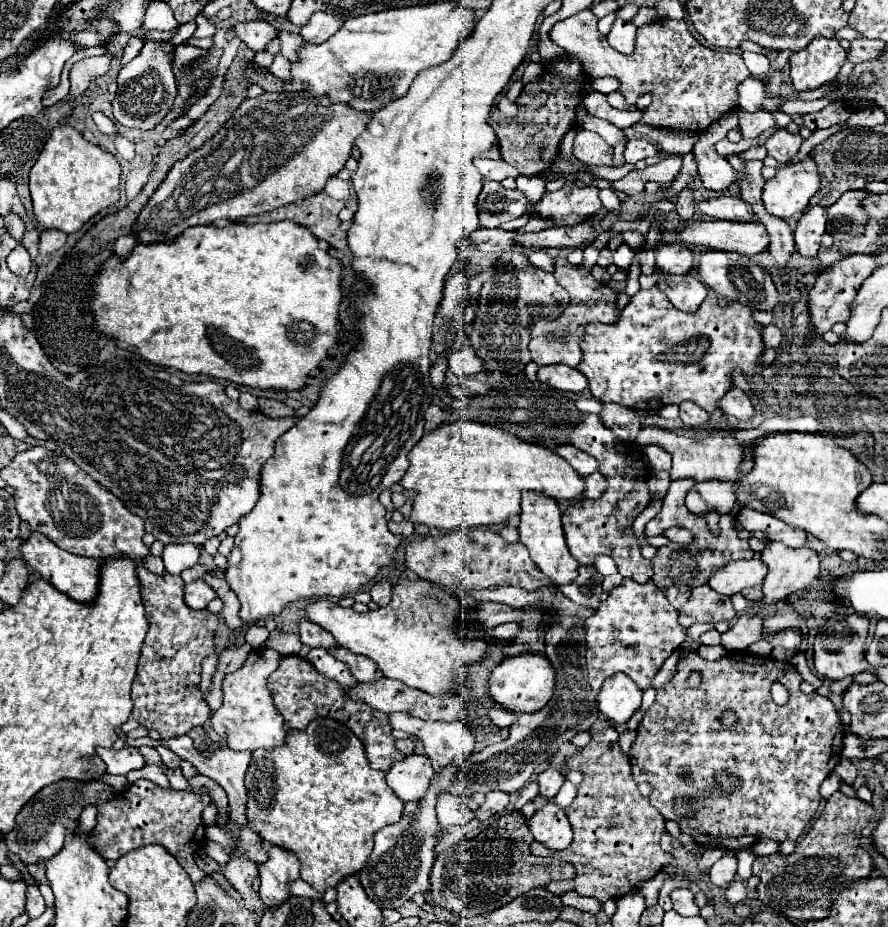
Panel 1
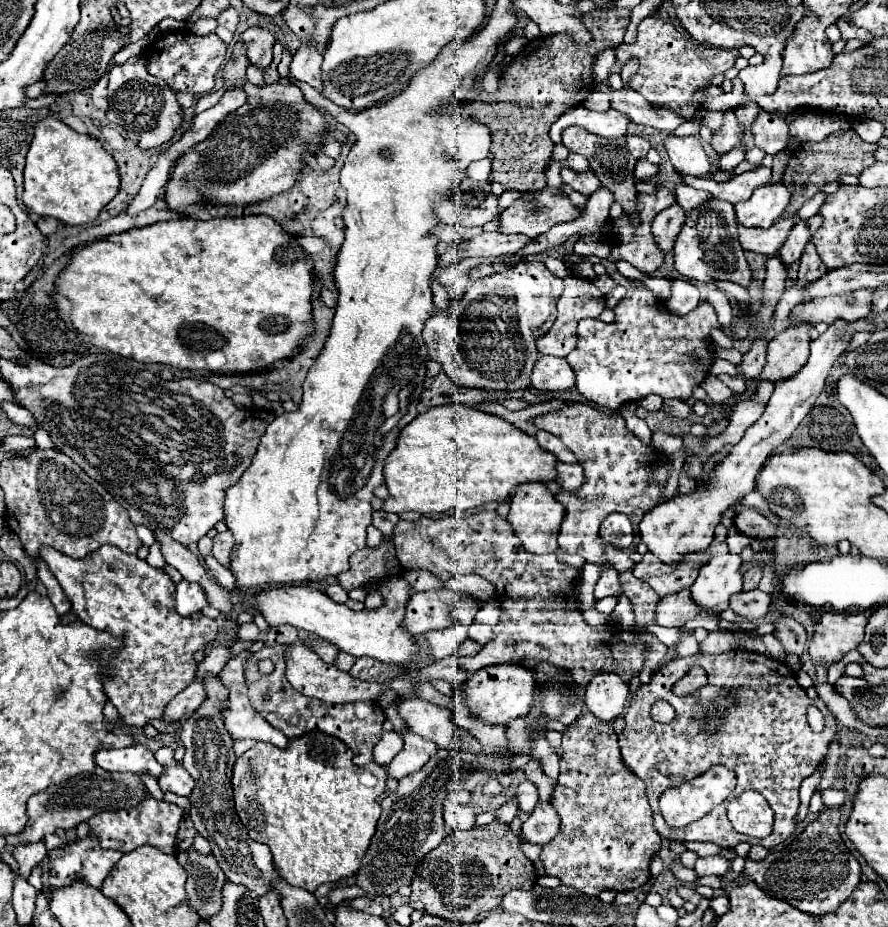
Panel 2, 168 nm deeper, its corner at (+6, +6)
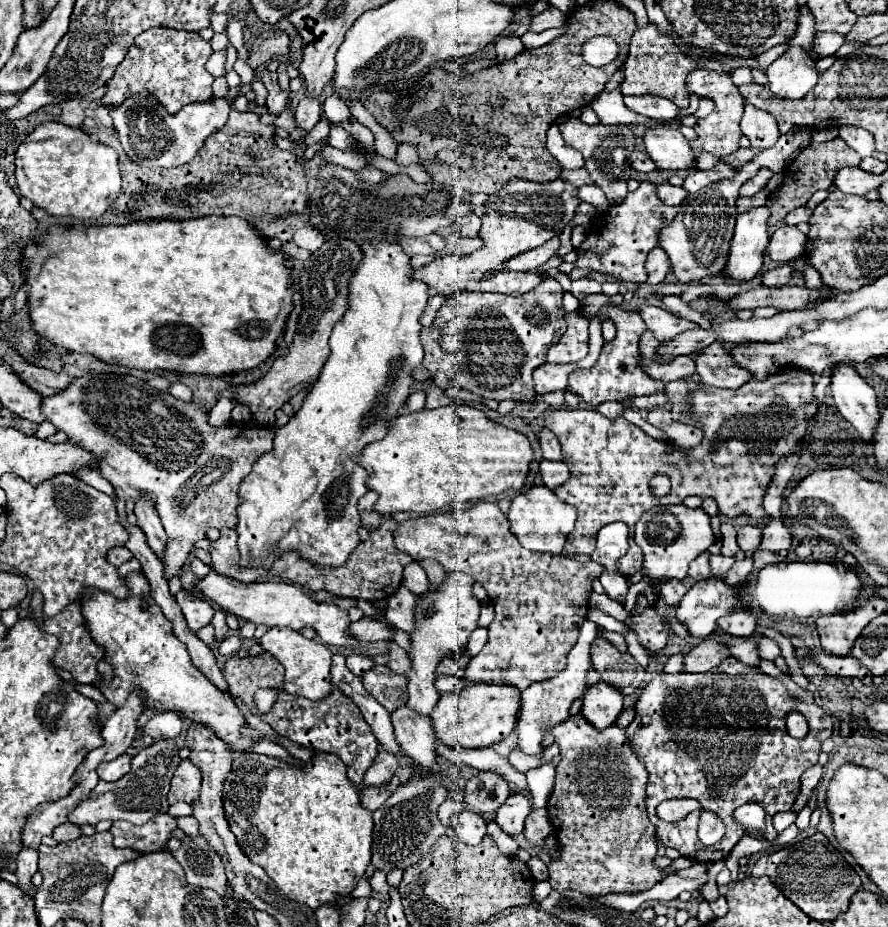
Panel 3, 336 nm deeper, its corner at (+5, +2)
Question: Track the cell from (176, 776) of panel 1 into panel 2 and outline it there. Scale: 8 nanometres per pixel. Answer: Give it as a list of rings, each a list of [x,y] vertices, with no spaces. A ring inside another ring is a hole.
[[[131,745],[123,749],[99,749],[95,753],[95,763],[113,773],[141,773],[149,771],[155,777],[161,777],[163,765],[157,763],[153,751],[145,745]]]

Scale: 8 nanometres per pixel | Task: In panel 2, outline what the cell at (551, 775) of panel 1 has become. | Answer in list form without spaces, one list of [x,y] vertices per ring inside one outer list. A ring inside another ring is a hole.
[[[523,781],[519,787],[517,787],[517,799],[519,799],[519,807],[527,813],[531,813],[535,809],[535,805],[539,803],[539,791],[535,787],[535,783],[531,781]]]

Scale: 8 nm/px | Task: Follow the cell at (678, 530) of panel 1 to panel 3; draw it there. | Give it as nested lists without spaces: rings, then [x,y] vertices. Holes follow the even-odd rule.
[[[658,505],[638,519],[634,541],[642,549],[644,567],[642,575],[648,577],[648,585],[640,591],[646,597],[648,607],[658,605],[658,585],[670,579],[684,579],[690,561],[704,553],[714,543],[714,533],[710,527],[710,517],[702,509],[688,509],[686,505]]]

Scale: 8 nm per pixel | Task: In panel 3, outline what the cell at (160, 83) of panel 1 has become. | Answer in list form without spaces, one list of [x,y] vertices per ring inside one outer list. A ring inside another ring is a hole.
[[[140,93],[138,97],[124,101],[116,109],[110,109],[110,115],[114,119],[118,139],[126,155],[130,157],[130,161],[142,167],[166,167],[168,169],[168,167],[178,167],[178,165],[192,161],[198,149],[204,145],[206,137],[210,137],[214,131],[226,125],[228,115],[230,115],[230,103],[226,99],[210,99],[206,103],[190,103],[182,107],[176,115],[170,115],[158,101],[154,101],[146,93]]]

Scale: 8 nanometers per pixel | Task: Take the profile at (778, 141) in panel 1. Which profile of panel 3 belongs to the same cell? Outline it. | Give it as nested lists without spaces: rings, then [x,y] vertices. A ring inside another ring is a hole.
[[[744,103],[744,115],[740,121],[740,129],[750,139],[752,147],[758,147],[760,151],[770,149],[780,137],[774,117],[770,117],[770,113],[762,109],[756,109],[750,103]]]

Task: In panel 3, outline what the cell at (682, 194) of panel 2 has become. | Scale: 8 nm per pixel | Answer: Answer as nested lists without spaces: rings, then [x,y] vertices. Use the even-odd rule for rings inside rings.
[[[662,183],[658,185],[658,199],[666,205],[672,205],[672,207],[678,207],[684,199],[686,199],[686,189],[682,187],[674,187],[670,183]]]

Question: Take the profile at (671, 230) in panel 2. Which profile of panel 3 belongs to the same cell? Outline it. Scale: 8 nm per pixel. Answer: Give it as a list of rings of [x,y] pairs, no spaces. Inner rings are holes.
[[[654,247],[648,257],[646,257],[646,273],[648,273],[648,279],[646,283],[662,283],[666,279],[666,273],[670,269],[670,261],[666,259],[666,253],[662,253],[660,247]]]

